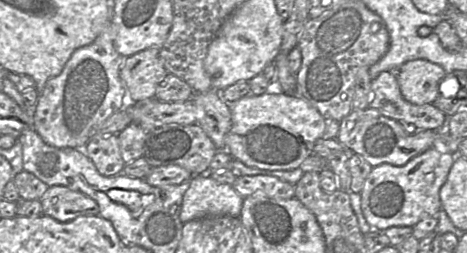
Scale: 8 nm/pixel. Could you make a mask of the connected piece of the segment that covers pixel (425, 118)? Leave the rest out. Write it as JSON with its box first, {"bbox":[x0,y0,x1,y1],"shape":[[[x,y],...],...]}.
{"bbox":[370,72,448,133],"shape":[[[381,72],[377,78],[371,81],[371,91],[370,108],[375,108],[382,115],[398,121],[408,133],[446,127],[448,117],[433,104],[415,105],[404,99],[399,88],[396,72]]]}

